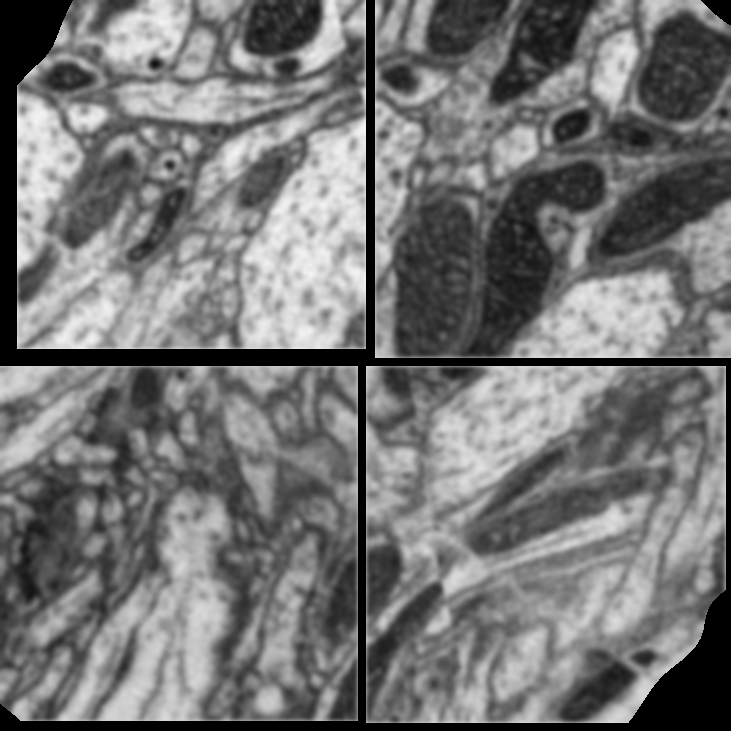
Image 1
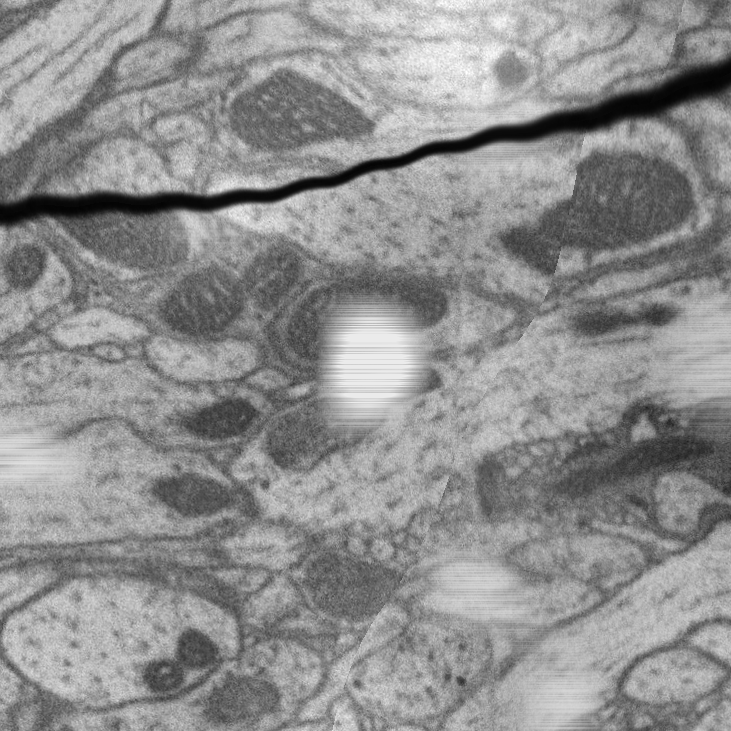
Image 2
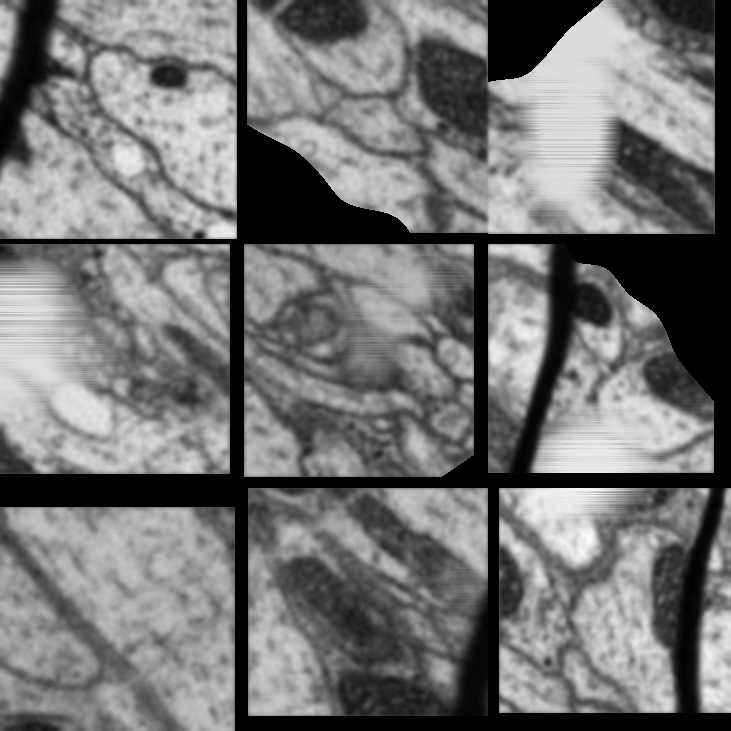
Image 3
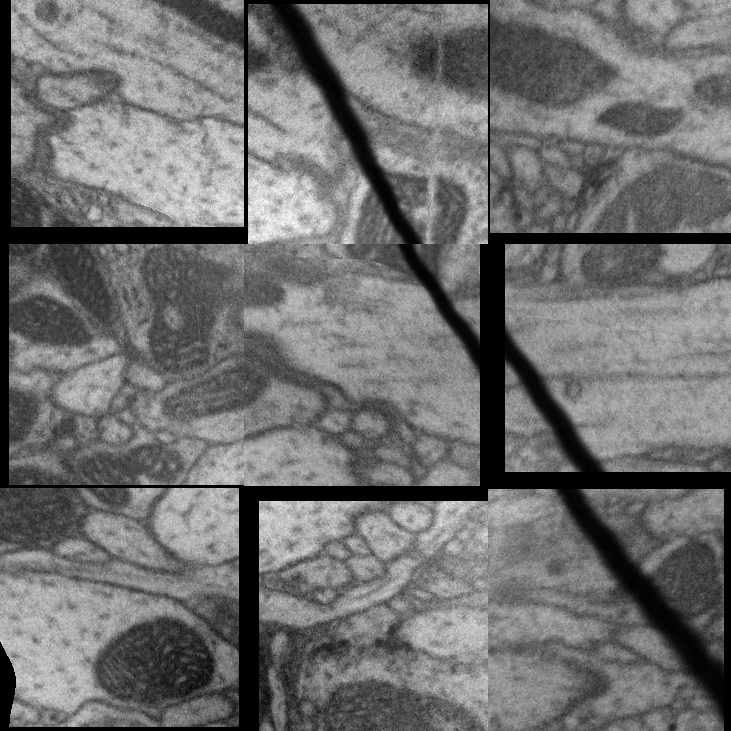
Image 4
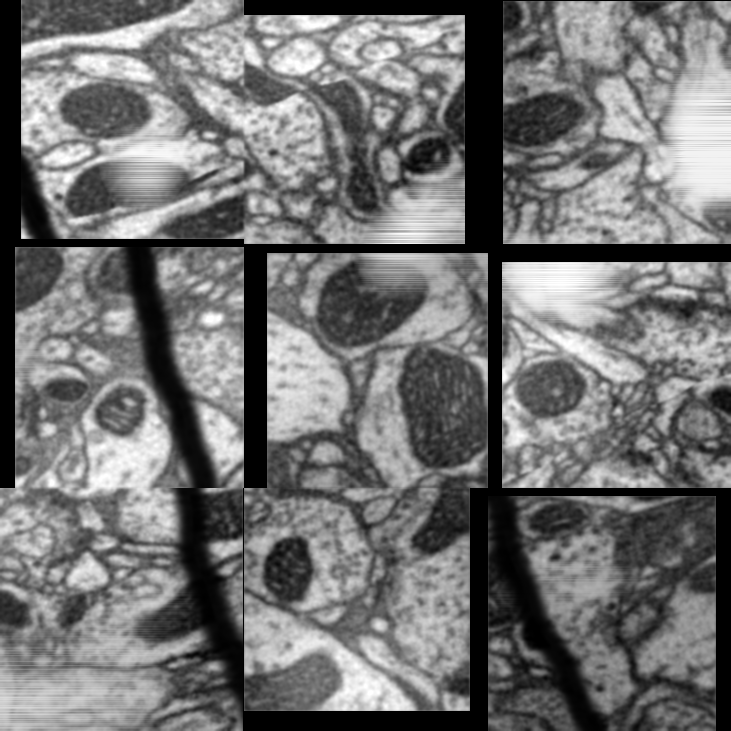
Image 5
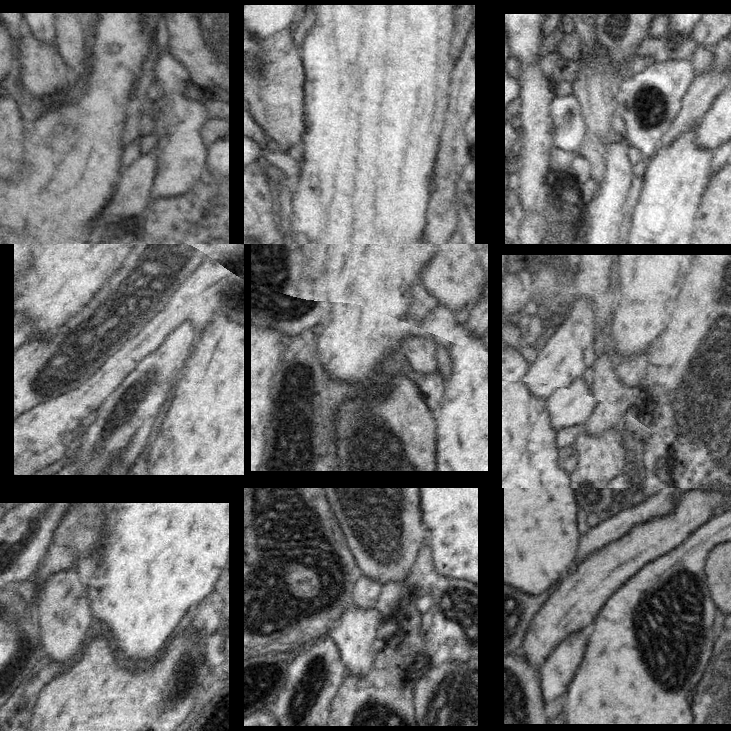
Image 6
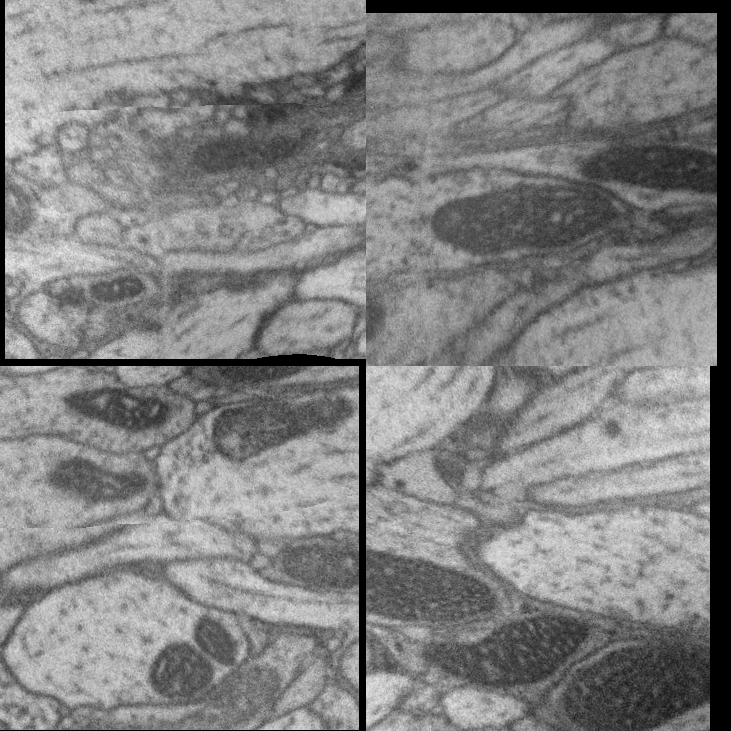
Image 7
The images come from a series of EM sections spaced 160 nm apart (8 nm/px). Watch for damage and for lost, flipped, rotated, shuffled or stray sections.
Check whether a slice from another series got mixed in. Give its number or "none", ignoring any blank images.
5

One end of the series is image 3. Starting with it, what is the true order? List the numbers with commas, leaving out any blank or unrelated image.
3, 2, 7, 1, 6, 4

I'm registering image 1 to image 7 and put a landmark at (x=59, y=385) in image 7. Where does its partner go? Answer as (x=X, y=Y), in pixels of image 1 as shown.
(x=550, y=93)

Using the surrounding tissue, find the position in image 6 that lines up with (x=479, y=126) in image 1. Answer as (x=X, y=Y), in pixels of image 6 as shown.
(x=392, y=602)

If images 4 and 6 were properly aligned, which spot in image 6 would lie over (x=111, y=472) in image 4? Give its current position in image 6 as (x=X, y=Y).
(x=446, y=662)

